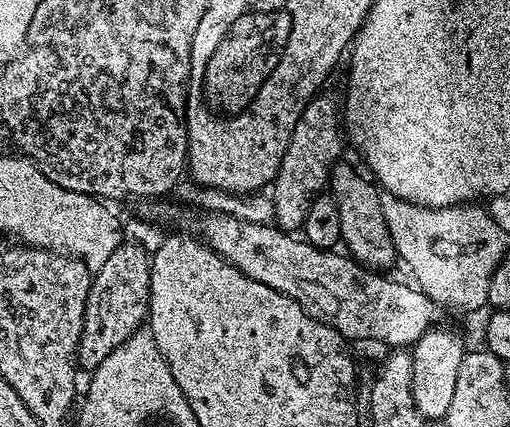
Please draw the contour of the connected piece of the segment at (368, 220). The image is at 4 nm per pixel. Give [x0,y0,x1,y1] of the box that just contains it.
[328,159,395,267]

